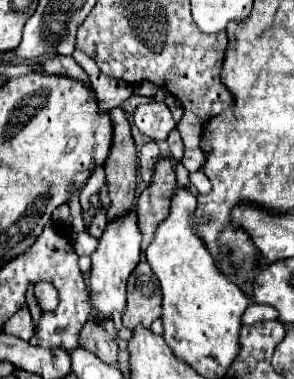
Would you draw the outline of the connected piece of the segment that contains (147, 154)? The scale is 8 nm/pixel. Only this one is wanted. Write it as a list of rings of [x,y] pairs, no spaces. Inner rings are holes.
[[[151,141],[151,143],[141,147],[141,151],[139,151],[139,171],[141,171],[141,177],[145,175],[145,171],[153,173],[153,167],[155,167],[157,159],[159,159],[159,147],[157,147],[155,141]],[[145,163],[147,163],[147,167],[145,167]]]

